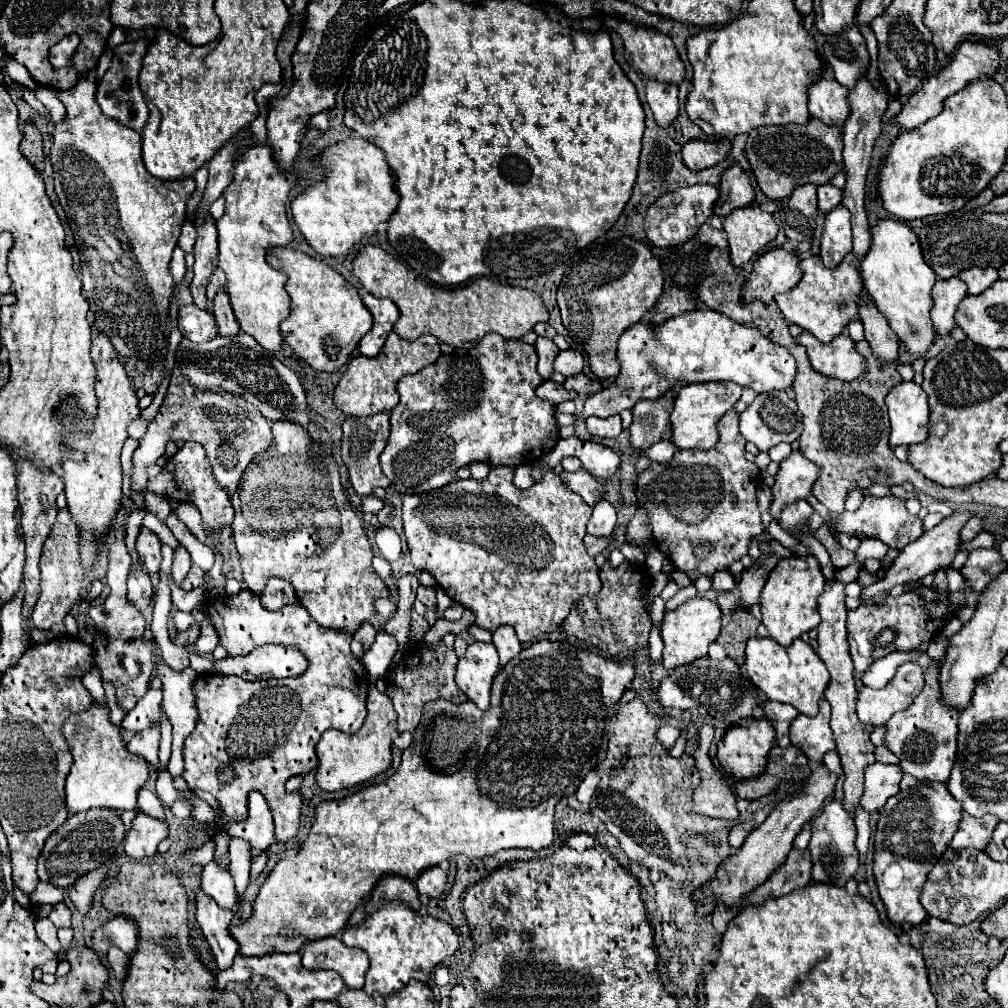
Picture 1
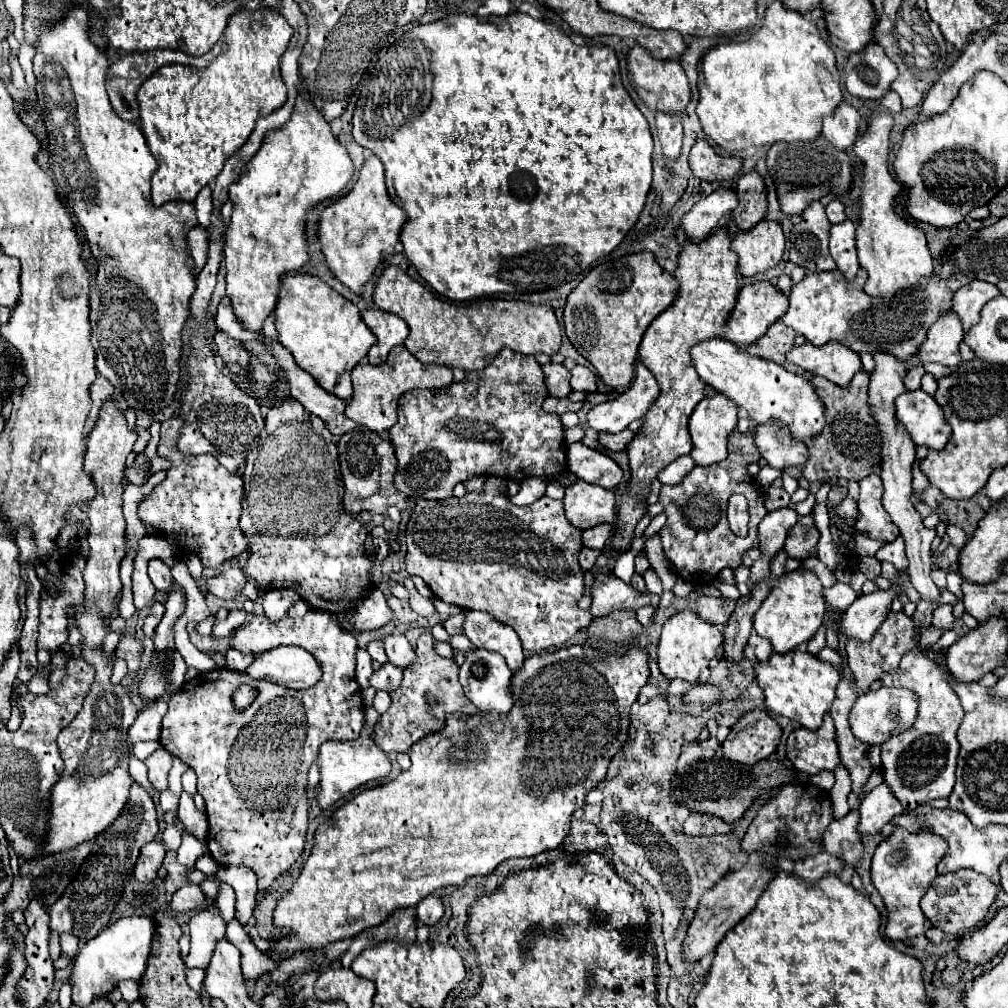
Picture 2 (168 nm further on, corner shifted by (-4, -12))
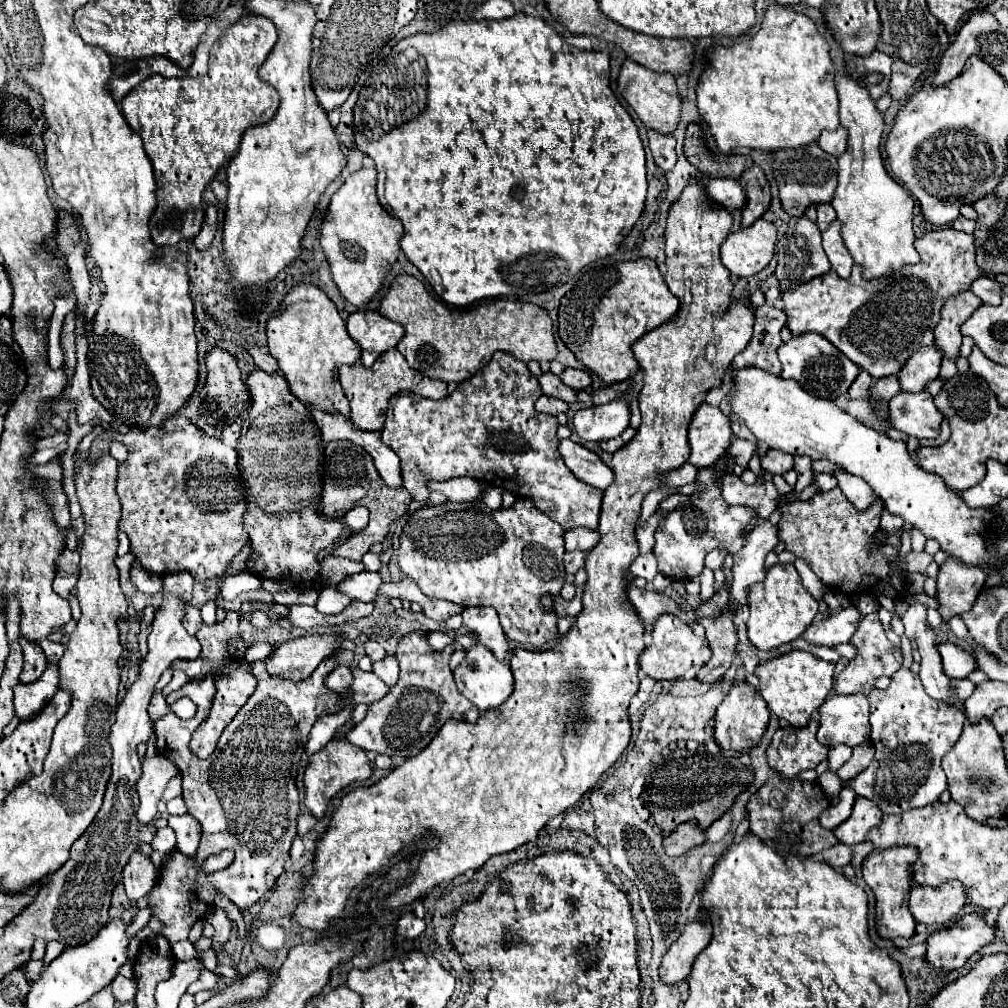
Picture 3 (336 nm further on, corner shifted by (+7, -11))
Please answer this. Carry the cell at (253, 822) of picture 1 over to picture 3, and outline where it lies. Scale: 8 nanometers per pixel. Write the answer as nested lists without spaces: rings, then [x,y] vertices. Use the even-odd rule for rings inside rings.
[[[212,909],[206,917],[206,921],[210,921],[214,925],[214,951],[218,951],[230,937],[232,931],[232,921],[228,919],[224,909]]]

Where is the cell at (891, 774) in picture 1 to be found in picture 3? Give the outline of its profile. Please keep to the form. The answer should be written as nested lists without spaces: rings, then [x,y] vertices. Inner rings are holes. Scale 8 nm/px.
[[[856,797],[850,819],[846,823],[838,825],[834,829],[834,835],[844,845],[856,845],[856,843],[862,843],[866,839],[868,831],[872,827],[876,827],[880,821],[882,821],[880,807],[876,807],[876,803],[872,803],[866,797]]]

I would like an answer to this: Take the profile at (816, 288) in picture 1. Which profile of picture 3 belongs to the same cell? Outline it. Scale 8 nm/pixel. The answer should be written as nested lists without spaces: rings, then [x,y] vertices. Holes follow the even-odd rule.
[[[946,227],[926,233],[916,239],[914,245],[920,253],[920,263],[902,267],[888,277],[866,281],[862,279],[862,267],[854,265],[848,279],[840,279],[834,271],[828,271],[822,277],[814,277],[790,291],[784,291],[786,325],[792,335],[804,335],[810,331],[820,333],[874,379],[896,375],[920,343],[934,343],[932,331],[940,321],[940,307],[948,295],[968,291],[970,283],[984,275],[984,269],[976,265],[974,235]]]

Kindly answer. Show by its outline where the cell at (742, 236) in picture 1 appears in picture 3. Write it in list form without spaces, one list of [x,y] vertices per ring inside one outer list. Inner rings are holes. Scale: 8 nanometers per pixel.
[[[758,219],[750,227],[730,233],[720,247],[724,267],[736,277],[750,277],[760,273],[774,257],[776,227]]]

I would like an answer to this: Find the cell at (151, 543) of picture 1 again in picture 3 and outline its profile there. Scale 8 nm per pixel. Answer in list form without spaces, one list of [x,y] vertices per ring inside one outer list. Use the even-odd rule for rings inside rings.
[[[134,561],[134,565],[132,565],[132,583],[142,593],[158,593],[158,591],[162,591],[164,577],[158,575],[158,573],[150,573],[146,567],[142,567],[142,563]]]

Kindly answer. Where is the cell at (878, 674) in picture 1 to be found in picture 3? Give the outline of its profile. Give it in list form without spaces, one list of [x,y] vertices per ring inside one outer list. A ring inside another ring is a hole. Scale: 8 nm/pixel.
[[[904,667],[890,677],[886,691],[872,689],[868,699],[876,755],[866,771],[844,785],[852,787],[856,795],[874,801],[884,813],[904,813],[938,801],[940,793],[946,791],[946,775],[940,761],[962,733],[966,719],[962,709],[930,699],[920,677]]]

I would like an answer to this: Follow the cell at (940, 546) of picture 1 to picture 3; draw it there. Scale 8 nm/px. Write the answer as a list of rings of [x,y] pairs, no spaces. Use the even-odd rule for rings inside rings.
[[[856,605],[844,607],[840,613],[832,613],[828,619],[812,623],[804,631],[804,639],[810,643],[834,647],[838,643],[848,643],[854,631],[858,629],[858,623],[862,619],[862,613],[858,611]]]

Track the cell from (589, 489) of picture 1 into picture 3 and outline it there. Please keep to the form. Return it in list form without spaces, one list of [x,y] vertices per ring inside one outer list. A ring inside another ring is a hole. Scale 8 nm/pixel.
[[[504,351],[494,353],[490,363],[484,365],[482,371],[462,381],[456,391],[444,399],[432,401],[410,391],[396,393],[388,401],[382,441],[400,457],[404,489],[412,495],[412,499],[426,503],[430,495],[430,481],[448,481],[466,475],[492,487],[512,491],[516,495],[520,493],[520,497],[530,497],[534,503],[538,503],[538,509],[548,513],[556,523],[560,523],[564,531],[574,527],[598,529],[602,491],[586,487],[586,483],[578,483],[578,479],[574,479],[574,475],[566,471],[566,465],[558,455],[556,417],[542,415],[534,409],[534,403],[540,395],[540,383],[528,371],[526,363]]]

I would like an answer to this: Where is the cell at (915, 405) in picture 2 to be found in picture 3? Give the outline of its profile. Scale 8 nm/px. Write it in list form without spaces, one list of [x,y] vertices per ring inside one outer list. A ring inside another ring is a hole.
[[[900,391],[890,399],[890,425],[916,439],[936,439],[940,433],[942,413],[934,407],[932,395],[926,391]]]

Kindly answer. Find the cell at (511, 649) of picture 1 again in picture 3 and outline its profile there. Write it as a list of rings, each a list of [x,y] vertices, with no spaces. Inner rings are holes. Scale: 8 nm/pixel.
[[[468,607],[462,611],[464,629],[476,639],[476,643],[488,647],[496,659],[504,661],[510,647],[498,621],[498,613],[492,607]]]

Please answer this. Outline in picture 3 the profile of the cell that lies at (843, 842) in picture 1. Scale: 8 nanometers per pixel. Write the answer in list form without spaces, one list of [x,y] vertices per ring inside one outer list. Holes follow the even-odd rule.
[[[844,787],[840,793],[840,801],[836,805],[830,805],[822,815],[820,815],[820,825],[828,831],[834,831],[840,823],[844,823],[852,812],[854,799],[856,799],[856,793],[850,787]]]

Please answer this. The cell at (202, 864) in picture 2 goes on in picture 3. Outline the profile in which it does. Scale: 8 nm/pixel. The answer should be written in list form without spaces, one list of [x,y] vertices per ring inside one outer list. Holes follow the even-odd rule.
[[[170,815],[168,825],[174,829],[176,839],[178,839],[178,851],[186,857],[196,857],[196,849],[200,843],[200,823],[192,815]]]

